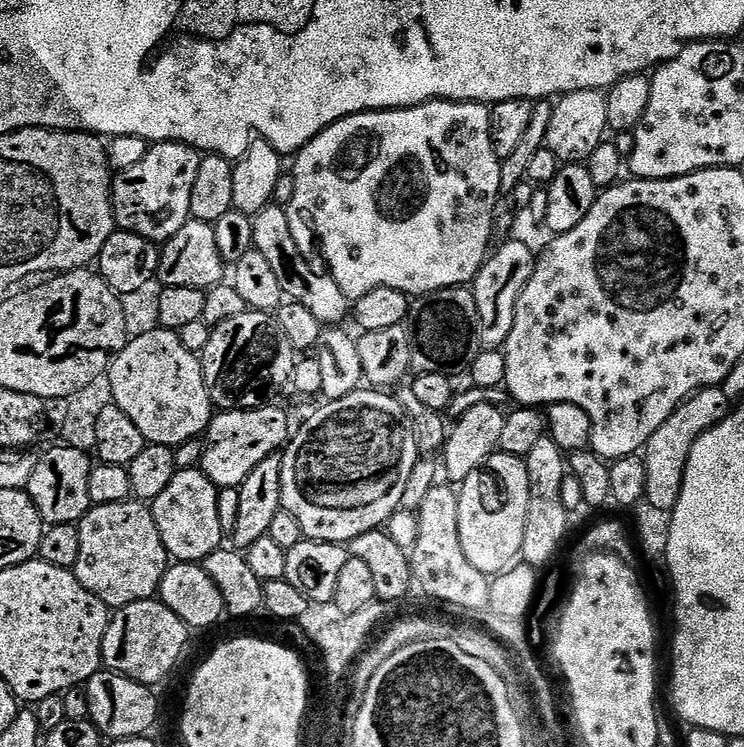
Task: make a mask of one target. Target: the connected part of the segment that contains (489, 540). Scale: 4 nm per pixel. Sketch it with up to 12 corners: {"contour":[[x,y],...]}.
{"contour":[[493,451],[458,488],[466,562],[485,574],[519,557],[523,459]]}

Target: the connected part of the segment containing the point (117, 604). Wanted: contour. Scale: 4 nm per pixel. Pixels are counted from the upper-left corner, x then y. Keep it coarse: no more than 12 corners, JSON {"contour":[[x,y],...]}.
{"contour":[[147,503],[89,507],[78,582],[109,609],[151,600],[170,565]]}

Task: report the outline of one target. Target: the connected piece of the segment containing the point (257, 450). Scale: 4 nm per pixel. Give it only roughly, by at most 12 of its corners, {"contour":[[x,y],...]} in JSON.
{"contour":[[280,408],[213,415],[199,467],[238,489],[290,439]]}

